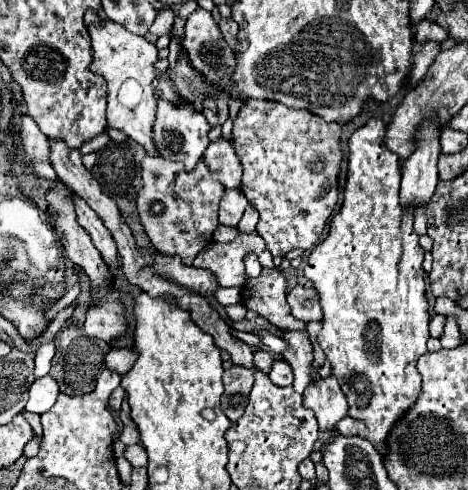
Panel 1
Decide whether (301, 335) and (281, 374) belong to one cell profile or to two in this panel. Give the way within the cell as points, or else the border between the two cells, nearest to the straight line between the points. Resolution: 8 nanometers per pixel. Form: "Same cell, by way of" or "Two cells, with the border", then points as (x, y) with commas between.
Two cells, with the border (281, 359), (284, 359), (286, 362), (288, 362), (288, 364), (290, 364), (291, 366), (291, 369), (293, 370), (295, 376), (293, 385)

